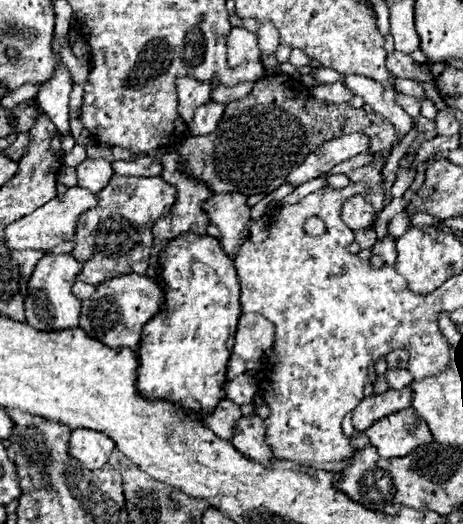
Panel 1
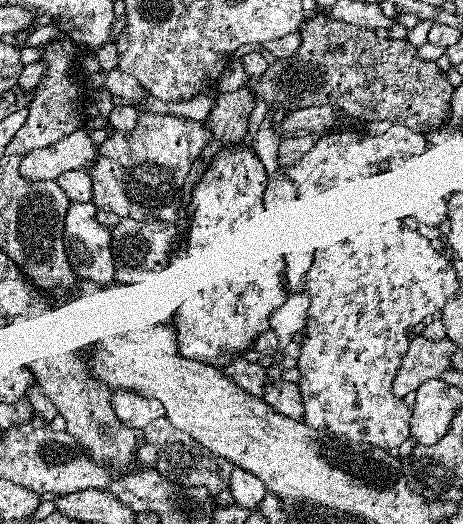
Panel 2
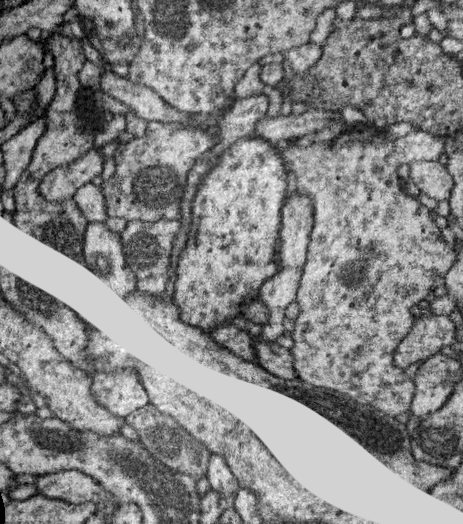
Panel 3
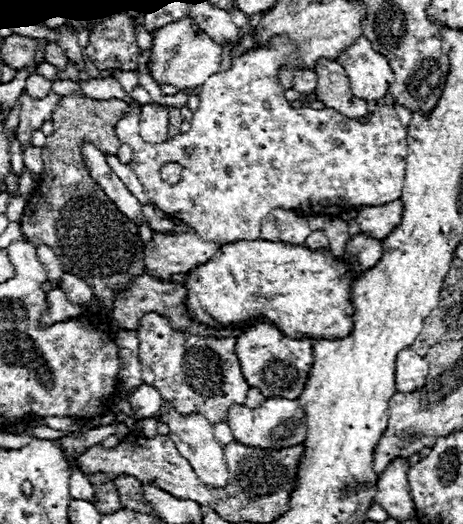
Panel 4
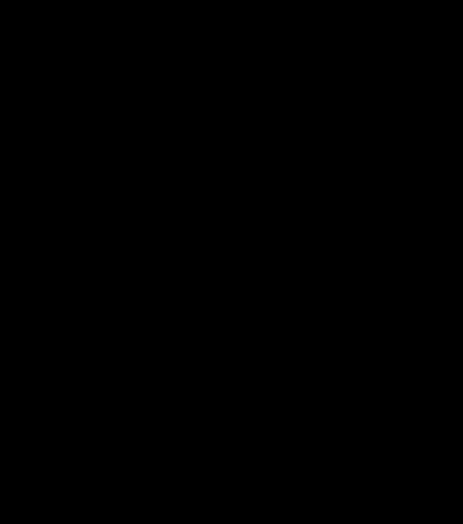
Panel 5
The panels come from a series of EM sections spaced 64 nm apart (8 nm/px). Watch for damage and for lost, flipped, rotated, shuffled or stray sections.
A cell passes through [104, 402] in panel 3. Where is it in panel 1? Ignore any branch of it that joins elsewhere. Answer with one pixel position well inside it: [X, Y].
[93, 449]

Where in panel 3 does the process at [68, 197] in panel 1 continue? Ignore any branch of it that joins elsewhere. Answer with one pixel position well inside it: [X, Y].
[61, 184]

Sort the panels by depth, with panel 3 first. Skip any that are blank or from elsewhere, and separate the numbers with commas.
3, 2, 4, 1

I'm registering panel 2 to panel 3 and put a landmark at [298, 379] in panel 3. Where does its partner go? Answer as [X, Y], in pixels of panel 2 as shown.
[298, 415]

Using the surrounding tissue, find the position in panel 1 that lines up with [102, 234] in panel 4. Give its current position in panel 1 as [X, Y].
[260, 152]

